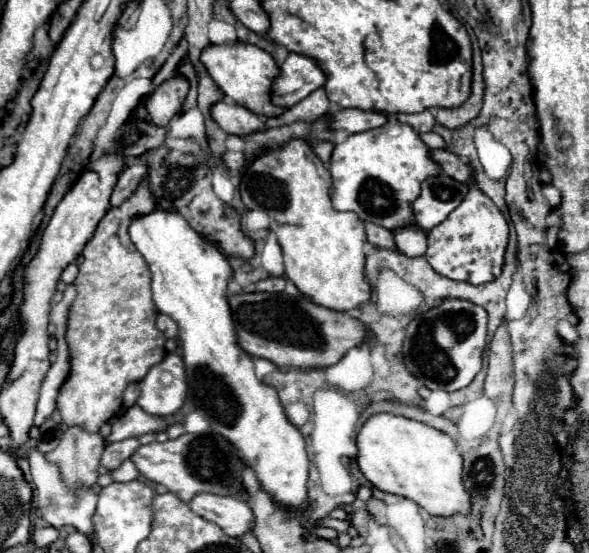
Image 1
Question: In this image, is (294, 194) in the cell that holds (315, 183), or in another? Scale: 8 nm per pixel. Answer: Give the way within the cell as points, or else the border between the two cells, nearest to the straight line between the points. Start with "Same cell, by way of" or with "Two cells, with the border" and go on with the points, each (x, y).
Same cell, by way of (303, 184)

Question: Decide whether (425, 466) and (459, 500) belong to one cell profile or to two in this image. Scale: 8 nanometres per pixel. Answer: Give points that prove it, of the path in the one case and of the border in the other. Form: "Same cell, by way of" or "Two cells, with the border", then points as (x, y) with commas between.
Same cell, by way of (437, 487)

